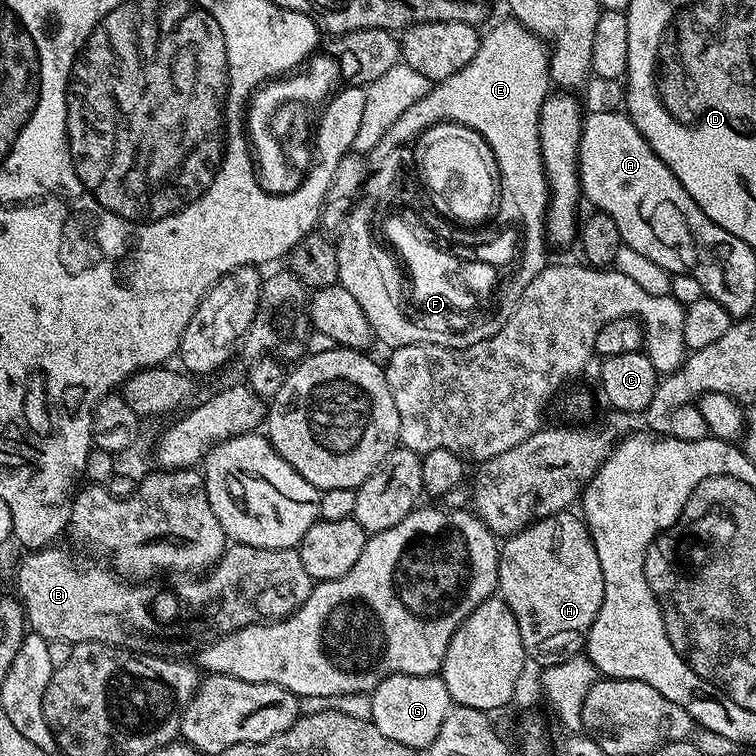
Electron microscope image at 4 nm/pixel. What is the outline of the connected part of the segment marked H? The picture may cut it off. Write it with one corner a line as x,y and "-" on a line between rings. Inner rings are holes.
565,510
558,514
550,514
546,518
536,520
532,524
526,524
520,531
507,537
499,545
500,561
498,562
498,595
500,599
510,606
510,614
514,614
514,622
518,622
518,634
522,634
522,646
525,657
529,661
544,660
543,662
557,662
575,656
585,647
590,626
594,626
594,618
598,618
598,610
602,610
604,601
604,579
602,578
602,562
598,562
598,550
594,546
592,536
588,532
588,526
575,511

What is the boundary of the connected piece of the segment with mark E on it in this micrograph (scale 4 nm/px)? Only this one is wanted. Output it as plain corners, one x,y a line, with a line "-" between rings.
515,22
500,24
487,33
483,33
478,50
462,70
446,80
433,85
426,95
410,106
414,114
432,112
439,122
454,122
474,129
489,144
493,158
504,168
504,200
512,200
518,214
528,228
527,248
540,248
546,243
544,234
544,216
548,213
548,179
544,173
544,163
540,153
538,138
538,118
544,105
544,99
550,95
550,77
548,75
549,49
545,41
530,29

